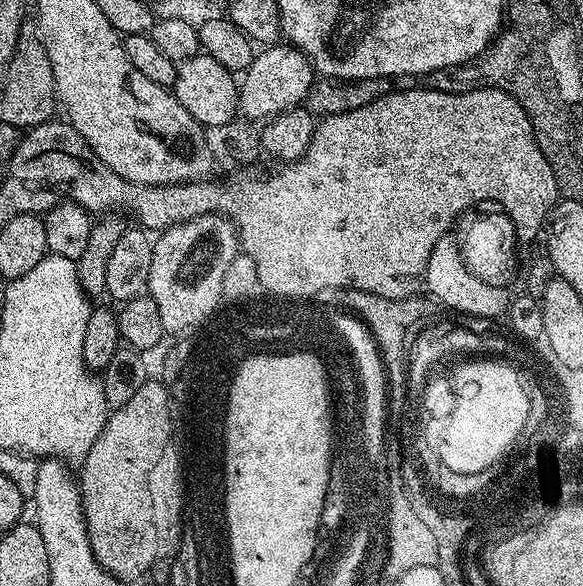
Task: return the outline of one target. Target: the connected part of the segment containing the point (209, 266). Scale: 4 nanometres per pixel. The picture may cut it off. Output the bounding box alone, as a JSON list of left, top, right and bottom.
[147,215,240,333]

